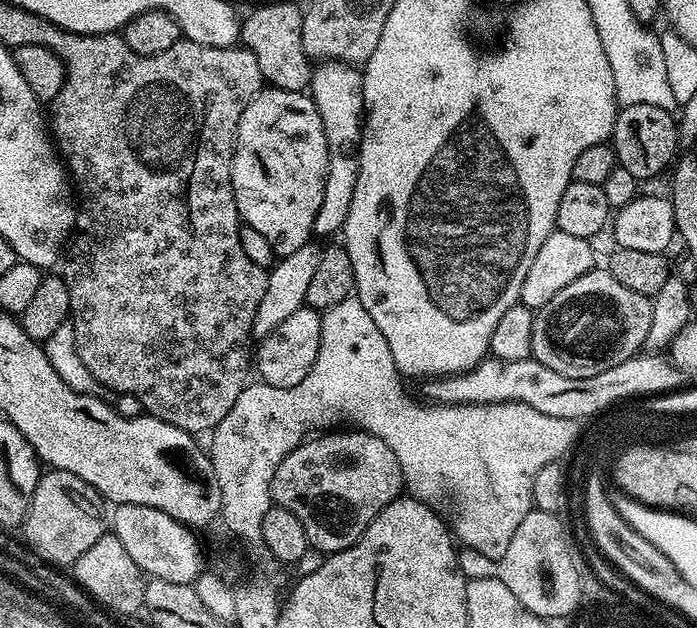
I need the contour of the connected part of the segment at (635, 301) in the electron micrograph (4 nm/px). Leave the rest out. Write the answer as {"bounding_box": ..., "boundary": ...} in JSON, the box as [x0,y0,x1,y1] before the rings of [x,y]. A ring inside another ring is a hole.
{"bounding_box":[531,270,651,378],"boundary":[[[593,270],[582,274],[578,282],[570,282],[566,290],[554,294],[554,298],[535,313],[531,359],[542,362],[542,366],[550,366],[550,370],[558,370],[558,374],[566,378],[593,378],[594,374],[602,374],[602,370],[610,370],[626,362],[626,358],[637,355],[643,349],[640,347],[648,344],[651,321],[649,297],[626,290],[626,286],[607,270]]]}

